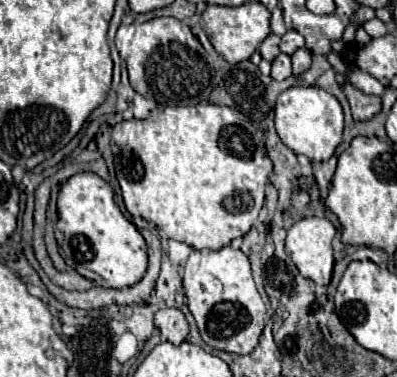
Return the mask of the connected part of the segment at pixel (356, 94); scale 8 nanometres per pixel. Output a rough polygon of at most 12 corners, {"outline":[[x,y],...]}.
{"outline":[[341,85],[355,121],[369,121],[381,111],[381,99]]}

